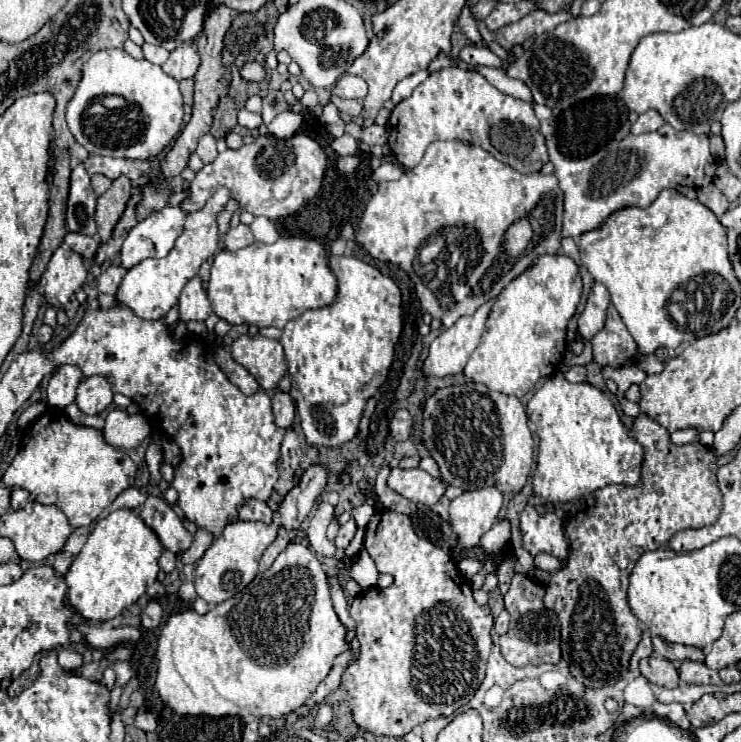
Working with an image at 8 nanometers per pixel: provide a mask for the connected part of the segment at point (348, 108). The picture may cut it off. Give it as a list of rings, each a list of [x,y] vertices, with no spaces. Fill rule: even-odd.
[[[331,96],[331,102],[341,110],[341,112],[345,112],[345,114],[349,114],[349,116],[361,116],[361,112],[363,112],[363,104],[359,102],[359,100],[345,100],[345,98],[339,98],[339,96]]]

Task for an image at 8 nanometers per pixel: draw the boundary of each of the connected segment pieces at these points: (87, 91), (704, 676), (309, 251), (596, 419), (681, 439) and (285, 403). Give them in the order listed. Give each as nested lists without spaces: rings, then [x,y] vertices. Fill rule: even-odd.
[[[99,50],[81,68],[81,80],[73,98],[67,102],[67,124],[75,140],[87,148],[89,154],[115,158],[155,158],[179,134],[183,120],[183,96],[179,82],[147,60],[135,60],[125,50]]]
[[[685,660],[679,668],[679,678],[687,684],[723,684],[723,680],[719,678],[717,670],[707,668],[701,662],[691,662]]]
[[[279,238],[275,244],[255,242],[249,248],[229,252],[221,250],[211,266],[211,276],[207,284],[207,296],[211,300],[213,312],[227,320],[229,324],[255,324],[283,328],[289,320],[301,316],[305,310],[329,306],[337,294],[337,280],[327,264],[325,248],[309,238]]]
[[[557,372],[533,394],[527,414],[535,422],[541,440],[533,474],[533,494],[553,504],[579,504],[579,500],[609,484],[635,486],[641,480],[643,446],[629,436],[617,408],[599,388],[587,382],[569,384]]]
[[[687,428],[687,430],[677,430],[671,434],[671,440],[675,444],[691,444],[691,442],[697,442],[699,440],[699,432],[693,430],[693,428]]]
[[[275,390],[273,396],[273,414],[275,414],[275,424],[281,428],[289,428],[293,424],[295,418],[295,404],[289,392],[283,390]]]

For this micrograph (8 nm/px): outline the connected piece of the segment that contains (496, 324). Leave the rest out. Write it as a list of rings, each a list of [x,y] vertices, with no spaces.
[[[563,254],[541,256],[539,264],[527,268],[501,294],[489,314],[481,346],[471,354],[465,376],[483,382],[501,394],[525,396],[549,368],[559,370],[565,354],[567,324],[577,312],[583,296],[583,282],[577,264]]]

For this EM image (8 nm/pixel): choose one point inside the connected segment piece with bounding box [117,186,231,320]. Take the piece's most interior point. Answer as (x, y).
(150, 289)

